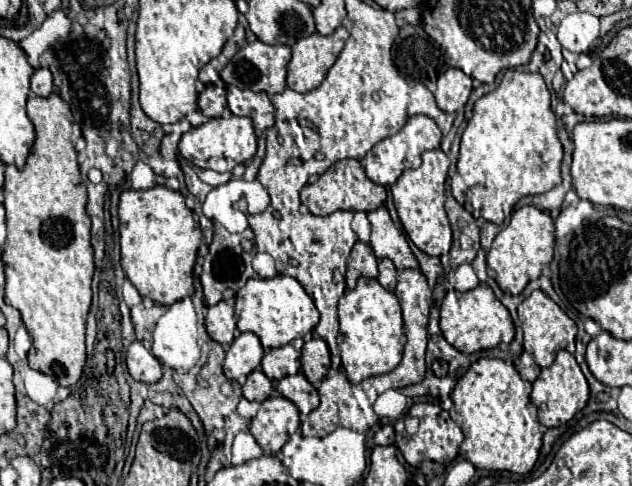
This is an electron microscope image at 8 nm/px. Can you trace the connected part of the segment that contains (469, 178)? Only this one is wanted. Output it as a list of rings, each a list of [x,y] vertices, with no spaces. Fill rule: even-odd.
[[[506,70],[500,86],[474,104],[474,116],[462,134],[458,168],[450,188],[456,202],[474,218],[482,216],[494,224],[504,224],[520,198],[548,192],[562,182],[560,162],[562,144],[544,78],[540,74]],[[478,188],[482,188],[480,208],[476,202]]]

